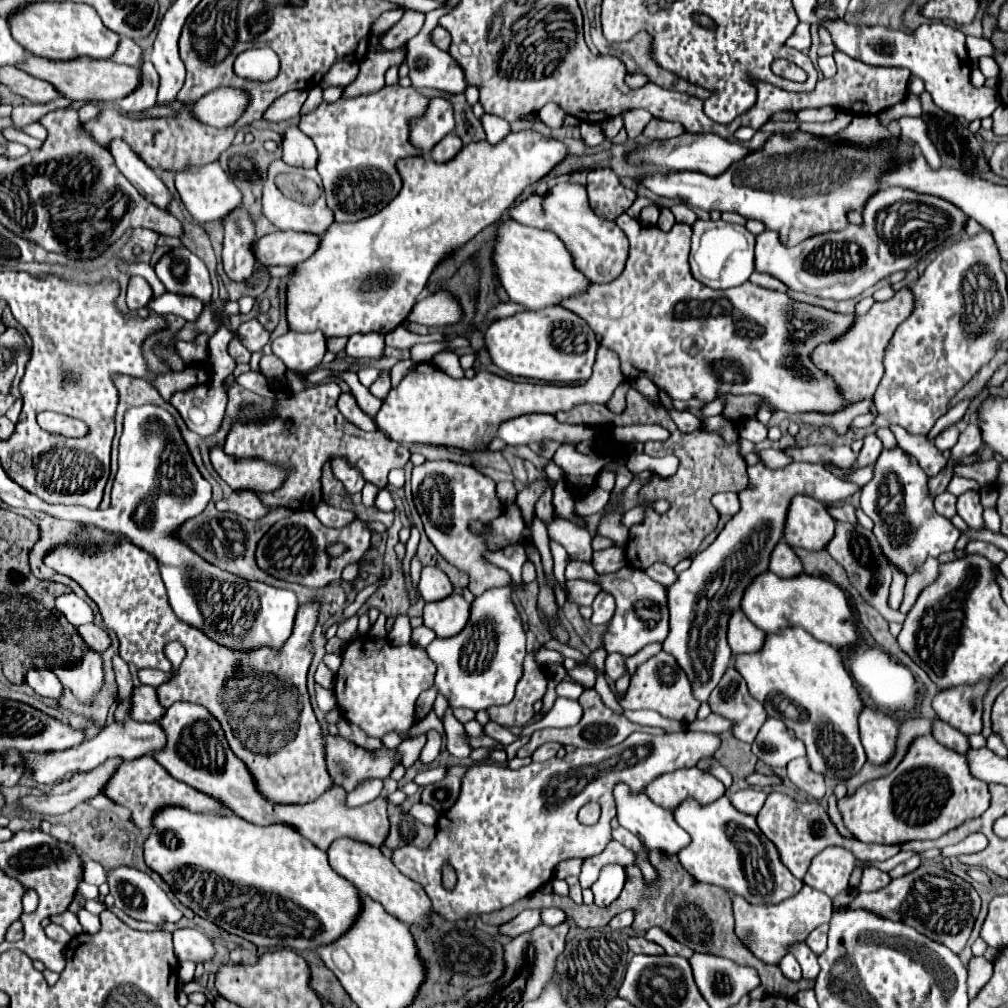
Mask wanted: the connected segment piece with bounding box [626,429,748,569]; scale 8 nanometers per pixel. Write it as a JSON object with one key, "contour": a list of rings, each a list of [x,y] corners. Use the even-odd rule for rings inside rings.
{"contour":[[[670,431],[670,439],[664,443],[646,441],[644,453],[650,457],[676,455],[680,465],[678,471],[670,477],[658,477],[652,473],[652,479],[640,489],[644,519],[630,527],[630,537],[626,545],[628,565],[634,569],[648,569],[656,561],[664,561],[674,567],[684,557],[692,557],[700,547],[706,535],[710,535],[718,525],[718,511],[712,507],[710,497],[720,491],[742,491],[748,485],[746,461],[740,455],[740,443],[726,443],[716,431],[692,431],[680,433]],[[656,501],[668,501],[670,509],[662,515],[654,511]]]}

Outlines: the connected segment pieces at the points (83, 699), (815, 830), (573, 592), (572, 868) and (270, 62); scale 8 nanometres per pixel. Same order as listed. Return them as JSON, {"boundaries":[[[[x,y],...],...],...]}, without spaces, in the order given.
{"boundaries":[[[[86,651],[82,661],[70,669],[56,667],[54,669],[60,683],[72,691],[72,695],[82,705],[90,705],[104,683],[102,673],[102,657],[96,651]]],[[[772,791],[768,795],[768,799],[766,799],[764,807],[760,809],[756,821],[760,825],[760,831],[776,845],[784,865],[798,879],[804,879],[812,857],[818,855],[820,851],[824,851],[826,847],[832,847],[832,845],[838,845],[838,847],[844,847],[844,849],[852,851],[858,861],[864,861],[864,859],[886,861],[900,851],[898,845],[868,845],[868,843],[862,843],[862,841],[856,841],[856,839],[848,839],[848,837],[838,833],[836,825],[832,823],[832,819],[828,817],[828,813],[824,811],[824,807],[820,803],[816,803],[816,801],[796,803],[794,799],[790,799],[784,793],[778,793],[778,791]]],[[[566,581],[568,587],[568,603],[572,605],[592,605],[596,593],[600,591],[600,587],[592,581]]],[[[568,859],[568,861],[558,863],[554,869],[554,879],[566,879],[570,875],[578,875],[580,865],[582,865],[582,859]]],[[[250,49],[236,57],[234,71],[254,81],[270,81],[278,71],[278,57],[270,49]]]]}

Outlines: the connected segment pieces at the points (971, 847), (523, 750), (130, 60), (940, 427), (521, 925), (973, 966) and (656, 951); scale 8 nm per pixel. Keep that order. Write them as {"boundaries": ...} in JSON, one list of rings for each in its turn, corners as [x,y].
{"boundaries":[[[[974,833],[974,835],[966,837],[964,841],[952,845],[952,847],[944,847],[942,849],[942,857],[956,857],[956,855],[962,855],[962,853],[978,853],[986,845],[988,845],[986,837],[982,833]]],[[[586,689],[582,695],[580,695],[580,705],[584,709],[584,715],[580,719],[578,725],[574,727],[564,727],[564,729],[558,729],[558,727],[546,727],[546,729],[538,729],[532,733],[530,741],[518,749],[518,757],[528,757],[532,755],[540,745],[548,743],[548,741],[560,741],[562,745],[572,745],[575,748],[590,749],[592,745],[594,747],[612,747],[612,745],[618,745],[622,743],[630,733],[634,731],[644,731],[644,733],[652,733],[652,735],[664,735],[666,731],[664,729],[658,729],[658,727],[644,727],[644,725],[638,725],[638,723],[632,723],[628,721],[624,715],[616,715],[612,709],[608,709],[600,695],[594,691],[594,689]]],[[[122,39],[120,41],[120,49],[116,51],[116,55],[112,57],[118,63],[126,63],[126,65],[142,65],[144,61],[144,51],[132,41],[132,39]]],[[[964,399],[964,401],[956,403],[954,407],[950,407],[950,409],[948,409],[948,411],[934,423],[934,427],[930,429],[930,433],[928,433],[928,441],[934,441],[936,435],[940,435],[946,427],[956,425],[956,423],[964,417],[964,413],[966,413],[966,409],[970,407],[970,403],[972,403],[972,399]]],[[[526,909],[518,917],[514,917],[512,921],[508,921],[504,927],[500,927],[500,933],[508,935],[508,937],[516,937],[516,935],[526,933],[530,929],[536,929],[540,923],[542,923],[540,909]]],[[[970,957],[968,963],[968,995],[974,997],[992,977],[992,963],[986,961],[984,957]]],[[[630,937],[628,947],[632,953],[644,953],[644,955],[662,955],[664,953],[664,949],[660,949],[660,945],[652,943],[644,937]]]]}

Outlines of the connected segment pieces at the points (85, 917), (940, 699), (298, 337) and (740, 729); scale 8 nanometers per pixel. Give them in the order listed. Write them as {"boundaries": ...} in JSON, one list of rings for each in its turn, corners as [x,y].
{"boundaries":[[[[82,909],[82,911],[78,911],[78,919],[84,927],[84,933],[98,933],[100,931],[100,917],[98,915],[92,915],[86,909]]],[[[982,681],[980,685],[966,685],[948,691],[940,691],[932,707],[942,721],[962,731],[964,735],[982,733],[982,695],[990,681]]],[[[322,331],[312,333],[292,333],[278,337],[272,341],[272,353],[284,361],[286,369],[296,373],[314,371],[324,353],[326,353],[326,337]]],[[[734,665],[726,669],[708,703],[714,713],[720,713],[736,723],[732,733],[746,743],[754,741],[756,733],[768,717],[766,709],[748,693],[748,685]]]]}

